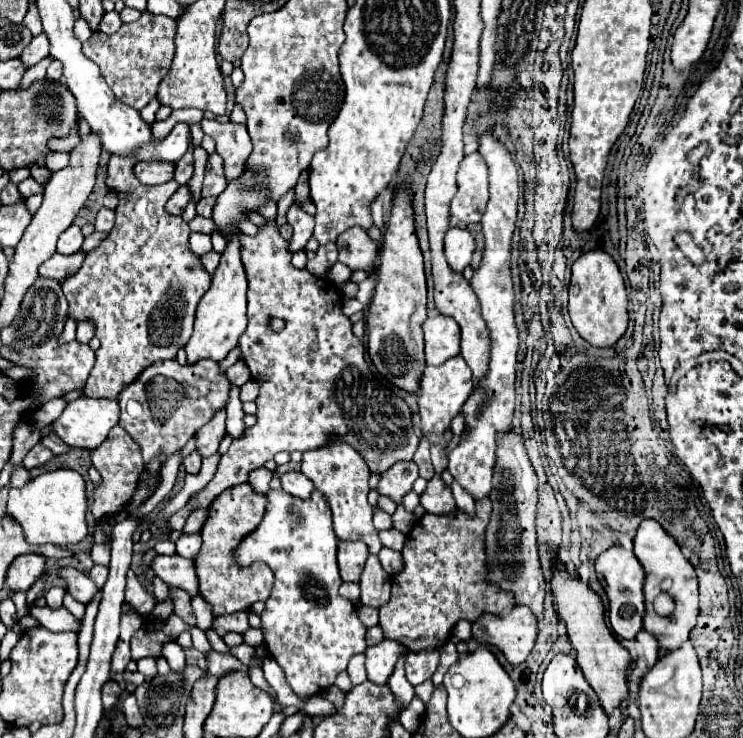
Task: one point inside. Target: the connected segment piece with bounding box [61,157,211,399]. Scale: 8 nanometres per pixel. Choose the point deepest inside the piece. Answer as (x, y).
(140, 287)

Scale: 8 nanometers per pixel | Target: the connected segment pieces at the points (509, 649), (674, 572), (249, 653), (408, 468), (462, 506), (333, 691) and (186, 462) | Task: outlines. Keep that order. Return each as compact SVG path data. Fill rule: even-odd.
M515 607L507 615L483 613L471 631L475 641L497 647L511 665L521 665L537 639L537 619L527 607Z
M643 519L641 521L641 525L637 529L637 535L635 535L635 557L639 559L639 563L645 569L645 587L643 587L643 591L645 591L647 613L643 617L643 629L657 639L659 651L671 653L671 651L679 649L689 639L689 633L697 625L697 617L699 617L699 579L697 579L695 567L683 557L681 547L677 545L675 537L669 535L655 519ZM665 579L671 579L671 587L667 589L667 593L675 601L675 611L669 617L661 617L653 609L655 597L663 593L661 583Z
M241 643L241 645L237 645L237 647L231 647L229 653L235 655L243 665L249 665L251 659L253 659L253 649L251 649L247 643Z
M399 461L399 463L391 465L381 475L381 481L377 485L377 491L383 493L383 495L389 495L399 505L401 503L401 497L411 491L411 485L415 483L417 477L419 477L419 473L417 473L415 461Z
M453 483L455 485L455 501L457 501L457 509L467 513L469 517L475 517L475 501L471 497L467 497L467 493L463 493L461 485Z
M331 685L329 689L325 689L325 691L323 691L323 696L335 705L337 711L339 711L339 709L343 707L343 703L345 703L345 695L343 695L341 689L337 689L335 685Z
M193 451L191 455L187 455L187 459L183 459L183 467L187 473L197 473L201 469L201 457L197 451Z

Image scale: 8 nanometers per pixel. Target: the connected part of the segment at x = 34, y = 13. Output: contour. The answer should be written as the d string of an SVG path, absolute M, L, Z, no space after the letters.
M29 3L29 11L27 11L27 15L25 15L23 25L25 25L33 35L43 33L43 25L41 25L41 17L39 17L39 11L37 11L37 3Z

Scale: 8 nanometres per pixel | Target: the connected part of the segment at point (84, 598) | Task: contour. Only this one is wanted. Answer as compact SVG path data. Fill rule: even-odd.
M59 567L59 577L63 577L67 581L67 591L81 603L89 603L95 593L99 591L97 585L83 573L83 571L77 571L73 567Z

